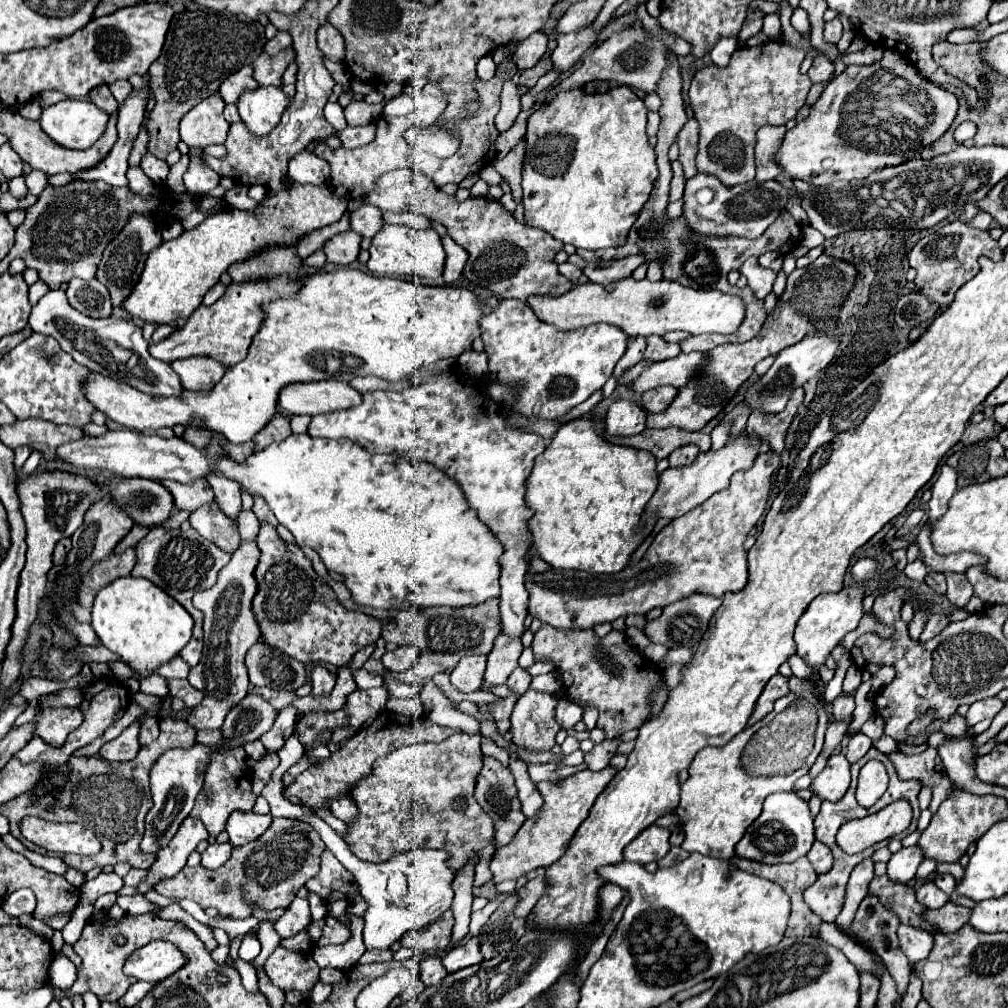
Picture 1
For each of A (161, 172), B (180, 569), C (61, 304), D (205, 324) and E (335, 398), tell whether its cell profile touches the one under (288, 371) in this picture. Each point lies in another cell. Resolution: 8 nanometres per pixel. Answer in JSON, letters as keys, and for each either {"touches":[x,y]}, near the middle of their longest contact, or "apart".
{"A":"apart","B":"apart","C":{"touches":[135,387]},"D":{"touches":[262,320]},"E":{"touches":[307,381]}}

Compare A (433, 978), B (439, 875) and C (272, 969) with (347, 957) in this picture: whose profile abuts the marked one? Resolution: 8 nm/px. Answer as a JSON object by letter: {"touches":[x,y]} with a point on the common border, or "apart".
{"A":"apart","B":{"touches":[362,934]},"C":{"touches":[314,960]}}

